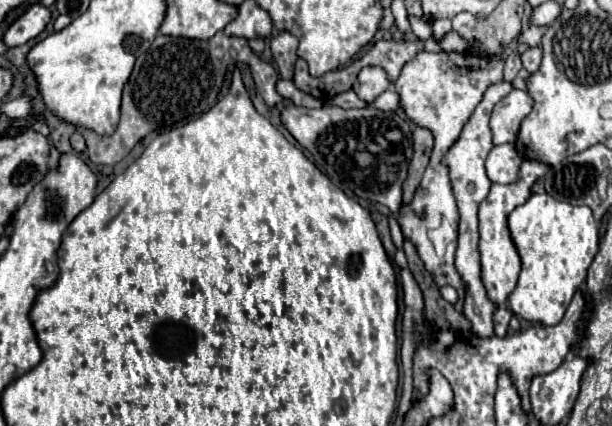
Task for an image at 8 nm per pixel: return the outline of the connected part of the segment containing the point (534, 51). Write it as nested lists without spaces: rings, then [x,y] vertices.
[[[530,47],[520,55],[520,59],[522,59],[522,65],[528,73],[536,73],[538,67],[540,67],[540,61],[542,61],[542,49],[540,47]]]

